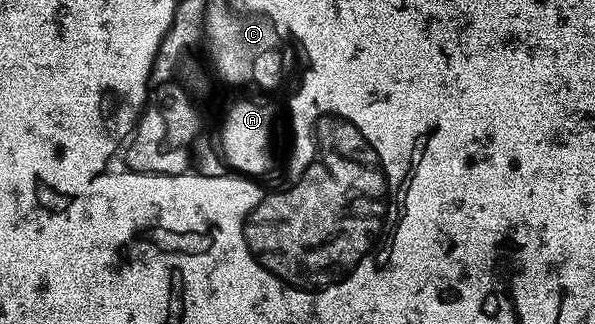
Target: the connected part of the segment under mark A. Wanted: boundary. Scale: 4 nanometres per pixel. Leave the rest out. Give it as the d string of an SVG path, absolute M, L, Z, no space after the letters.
M247 79L251 87L235 87L231 83L231 91L227 95L235 95L235 99L223 99L223 107L215 107L227 123L205 123L207 135L219 135L219 139L206 139L205 147L219 147L219 159L227 159L231 167L235 167L235 180L242 183L255 183L259 187L263 183L265 163L283 163L283 143L293 143L287 139L287 123L293 123L293 111L287 111L287 95L275 91L275 87L258 87L255 79Z

